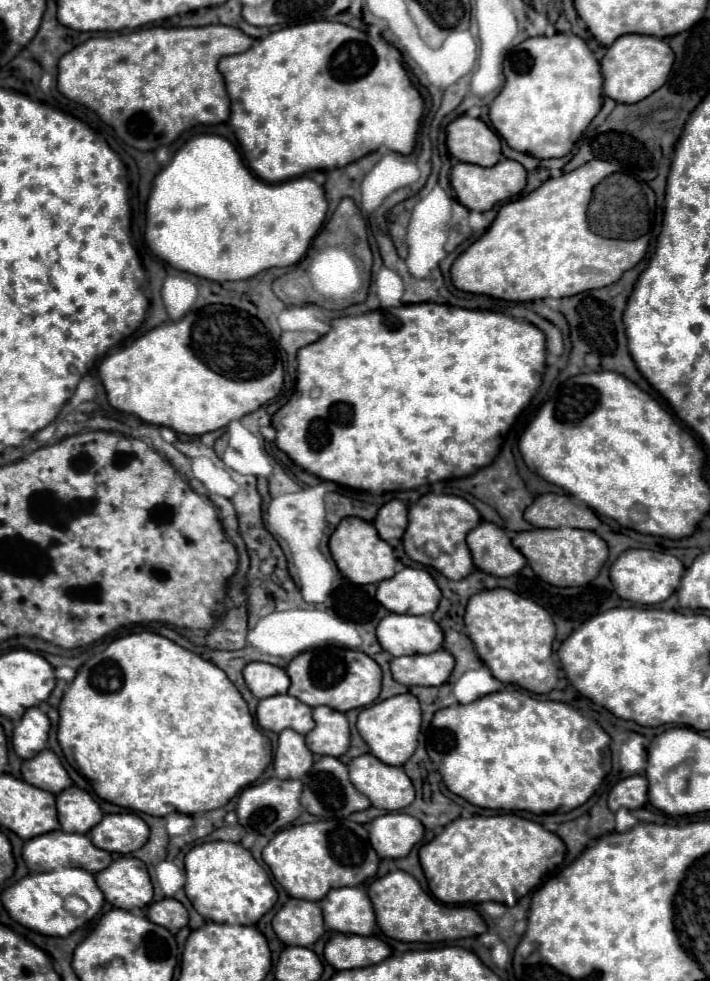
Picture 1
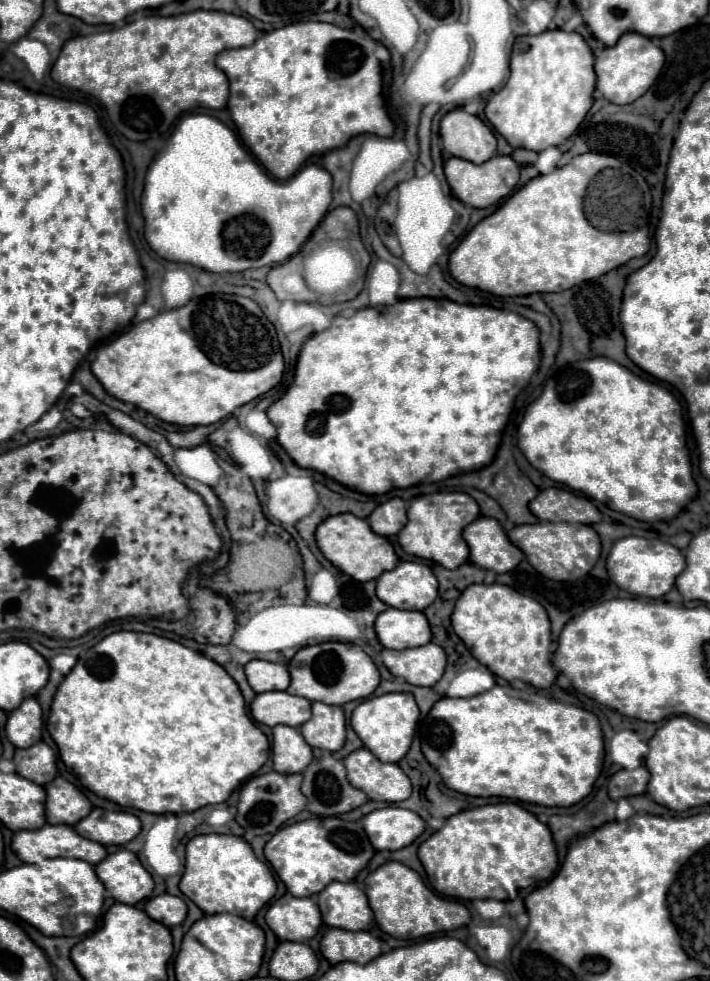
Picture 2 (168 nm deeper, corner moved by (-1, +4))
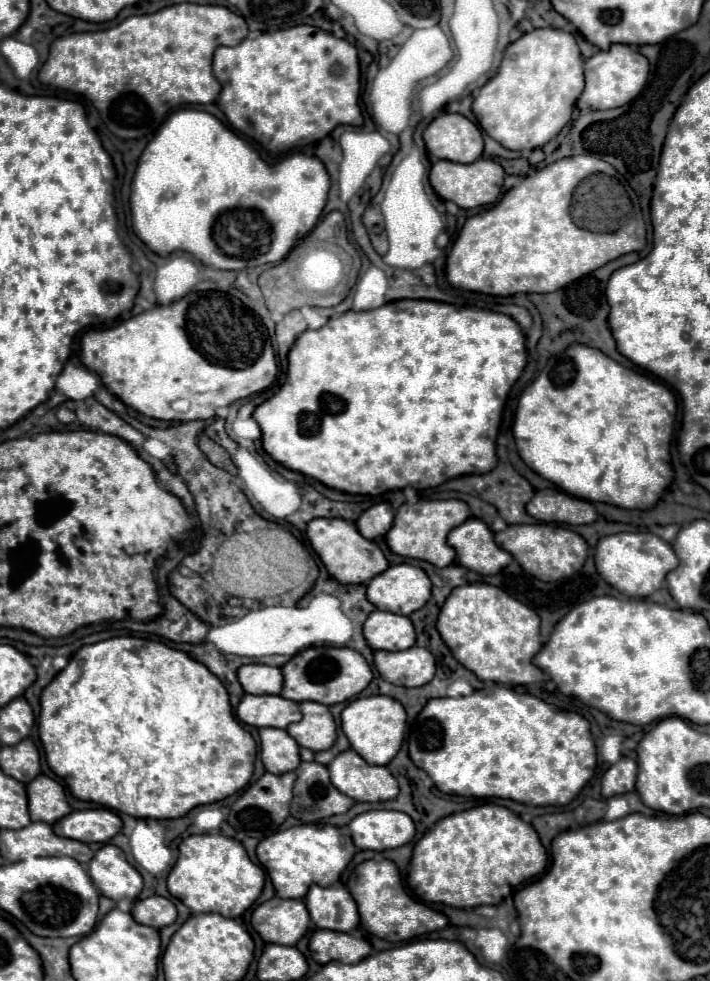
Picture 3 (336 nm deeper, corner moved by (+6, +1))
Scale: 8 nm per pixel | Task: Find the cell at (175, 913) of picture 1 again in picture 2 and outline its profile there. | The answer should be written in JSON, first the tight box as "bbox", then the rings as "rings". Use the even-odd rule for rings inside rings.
{"bbox":[144,893,186,927],"rings":[[[162,893],[158,897],[150,897],[146,901],[144,911],[158,923],[166,927],[180,925],[186,919],[186,903],[180,897],[174,897],[170,893]]]}

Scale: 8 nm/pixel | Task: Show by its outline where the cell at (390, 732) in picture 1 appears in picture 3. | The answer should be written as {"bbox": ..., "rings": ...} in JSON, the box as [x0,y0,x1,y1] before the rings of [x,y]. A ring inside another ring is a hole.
{"bbox":[341,696,405,766],"rings":[[[365,696],[355,698],[341,712],[341,730],[351,742],[351,748],[357,754],[363,754],[365,762],[375,766],[389,764],[401,748],[403,732],[405,732],[405,708],[391,696]]]}

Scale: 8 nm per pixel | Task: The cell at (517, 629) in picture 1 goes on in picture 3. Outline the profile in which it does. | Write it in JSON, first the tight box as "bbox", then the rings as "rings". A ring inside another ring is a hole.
{"bbox":[437,582,543,686],"rings":[[[475,582],[453,588],[441,606],[437,630],[455,660],[471,670],[479,680],[523,686],[543,682],[543,672],[531,662],[541,650],[539,616],[497,586]]]}

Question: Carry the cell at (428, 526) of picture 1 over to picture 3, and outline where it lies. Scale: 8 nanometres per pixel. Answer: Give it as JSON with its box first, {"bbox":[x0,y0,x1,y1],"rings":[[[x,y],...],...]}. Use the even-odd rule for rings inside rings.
{"bbox":[385,500,469,568],"rings":[[[419,500],[415,504],[403,504],[397,510],[395,522],[385,538],[395,554],[405,558],[419,558],[443,568],[455,562],[455,550],[447,544],[447,534],[455,526],[463,524],[469,516],[469,506],[463,500]]]}

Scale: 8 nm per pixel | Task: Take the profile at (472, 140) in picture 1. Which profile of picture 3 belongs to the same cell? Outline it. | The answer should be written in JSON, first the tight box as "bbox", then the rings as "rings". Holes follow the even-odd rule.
{"bbox":[423,112,483,164],"rings":[[[439,112],[425,128],[423,140],[431,156],[461,164],[479,160],[483,152],[481,130],[461,114]]]}

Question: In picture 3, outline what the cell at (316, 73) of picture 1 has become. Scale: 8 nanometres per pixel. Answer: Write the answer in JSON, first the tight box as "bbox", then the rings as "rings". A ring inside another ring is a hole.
{"bbox":[213,26,363,155],"rings":[[[293,26],[290,28],[270,30],[268,32],[250,31],[247,38],[237,44],[237,46],[219,46],[215,50],[213,56],[213,72],[217,76],[217,80],[221,82],[221,92],[217,98],[217,106],[225,112],[229,124],[241,132],[245,138],[257,142],[261,149],[271,152],[273,155],[280,155],[283,152],[291,151],[295,146],[303,146],[303,144],[313,144],[321,138],[325,138],[335,126],[339,124],[351,124],[351,126],[359,126],[363,124],[363,116],[361,110],[357,106],[357,96],[359,96],[359,60],[357,60],[357,50],[353,44],[349,44],[347,40],[335,38],[329,32],[323,32],[315,26]]]}

